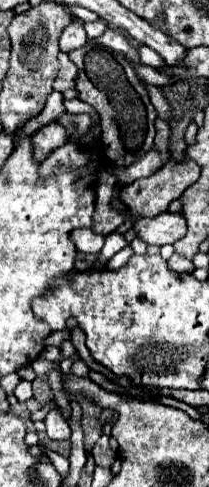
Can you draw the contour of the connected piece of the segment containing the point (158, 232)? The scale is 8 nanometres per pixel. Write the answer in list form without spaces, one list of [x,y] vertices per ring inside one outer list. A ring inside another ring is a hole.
[[[159,213],[151,219],[141,219],[135,223],[137,237],[143,239],[147,245],[163,247],[167,243],[179,241],[187,233],[187,221],[181,213]]]

